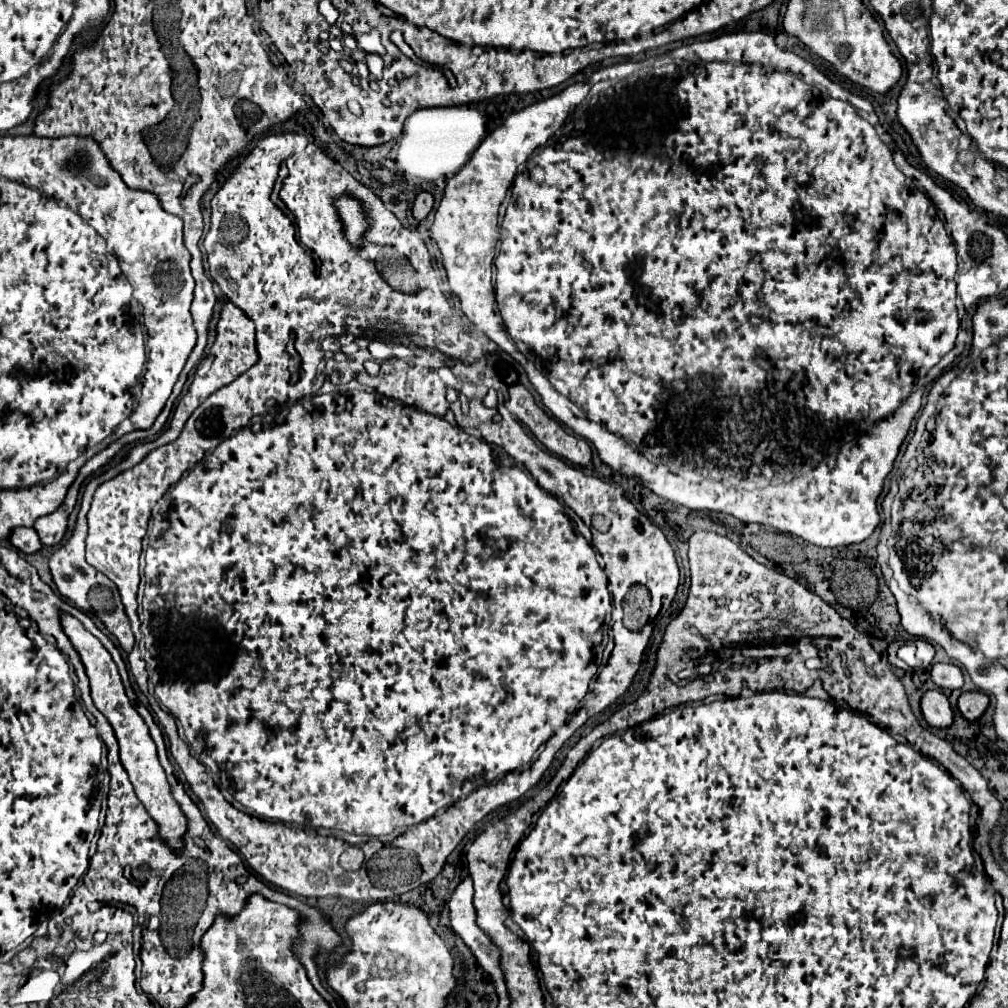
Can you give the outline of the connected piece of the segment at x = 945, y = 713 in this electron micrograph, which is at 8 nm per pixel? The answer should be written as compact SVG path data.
M938 690L926 692L922 696L922 714L924 714L926 722L932 728L950 728L952 722L954 722L954 714L952 714L950 702Z

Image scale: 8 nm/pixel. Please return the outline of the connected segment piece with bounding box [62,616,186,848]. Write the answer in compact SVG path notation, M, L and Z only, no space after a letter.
M62 616L62 626L64 626L66 636L74 644L74 648L78 650L78 654L80 654L84 666L86 666L86 674L88 674L90 686L92 686L92 700L94 700L96 708L108 718L108 722L112 724L112 728L116 732L116 738L120 742L120 760L122 760L122 766L126 768L126 772L130 776L130 782L134 784L136 796L146 806L148 814L158 822L160 836L168 842L168 846L180 848L182 846L182 834L184 834L184 828L186 828L186 818L178 810L178 804L170 796L170 786L168 786L166 774L164 774L164 770L158 762L154 740L150 738L148 726L144 724L144 720L140 718L140 714L130 704L112 656L108 654L108 650L102 646L102 642L96 636L92 636L90 632L84 630L84 626L76 618Z

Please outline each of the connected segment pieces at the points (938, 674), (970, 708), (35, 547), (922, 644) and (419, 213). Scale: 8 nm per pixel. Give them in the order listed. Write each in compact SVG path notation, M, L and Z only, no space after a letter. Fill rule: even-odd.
M934 664L930 670L932 682L944 690L958 690L964 684L962 670L954 664Z
M964 692L958 698L958 708L966 720L978 720L988 708L988 696L984 692Z
M14 528L10 534L10 542L24 554L34 554L42 548L42 542L34 528Z
M916 640L914 644L916 644L916 648L918 648L916 658L918 658L924 666L930 666L930 662L932 662L932 658L934 658L934 648L932 648L932 644L926 642L926 640Z
M420 192L420 194L416 196L416 200L414 200L412 216L414 216L416 220L424 220L424 218L430 214L432 206L434 206L434 196L432 196L430 192Z

